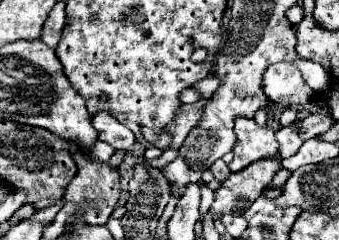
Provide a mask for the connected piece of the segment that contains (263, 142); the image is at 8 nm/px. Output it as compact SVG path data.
M239 119L235 121L235 135L237 143L233 147L233 161L229 163L231 171L245 169L257 159L275 157L279 143L275 139L275 131L265 125L257 125L255 119Z

